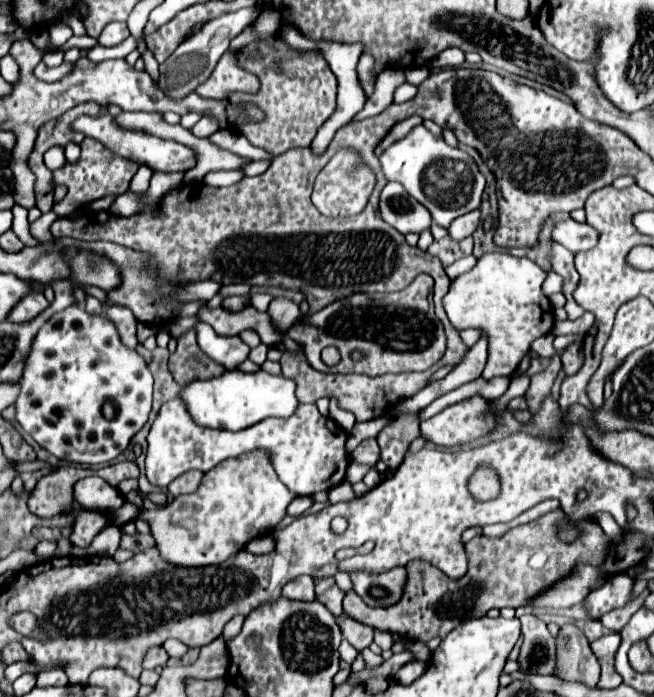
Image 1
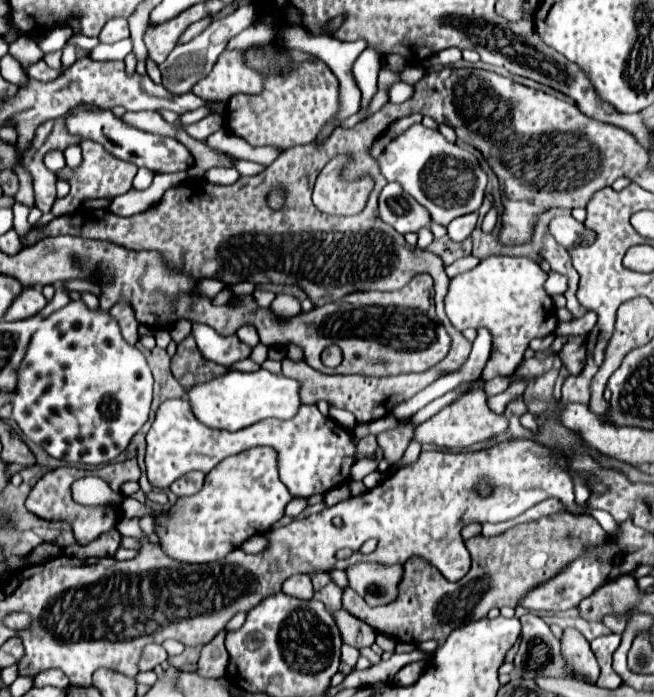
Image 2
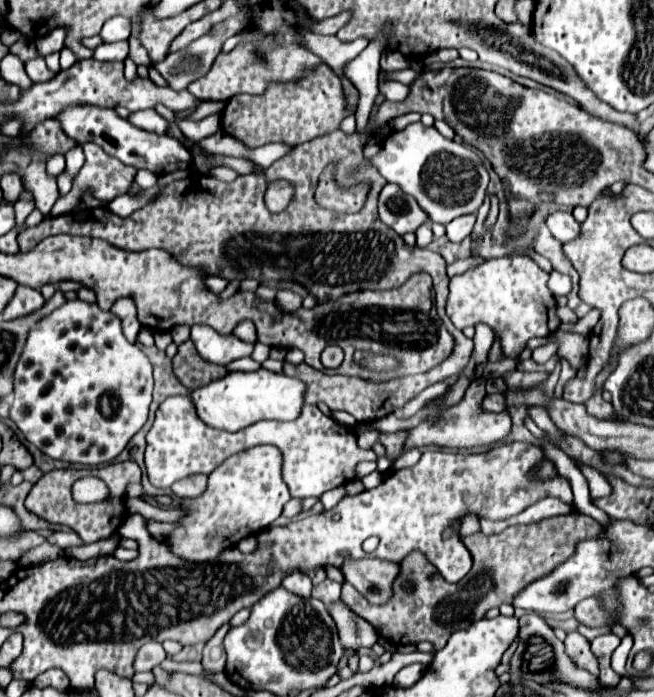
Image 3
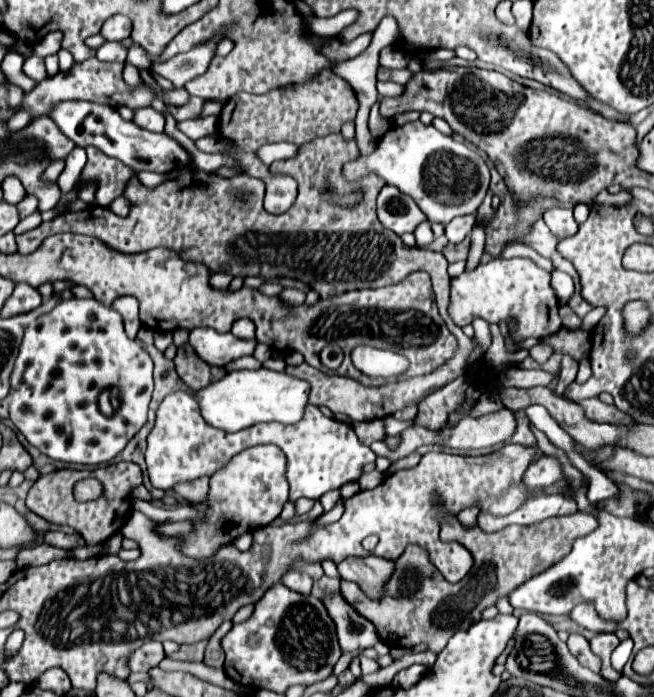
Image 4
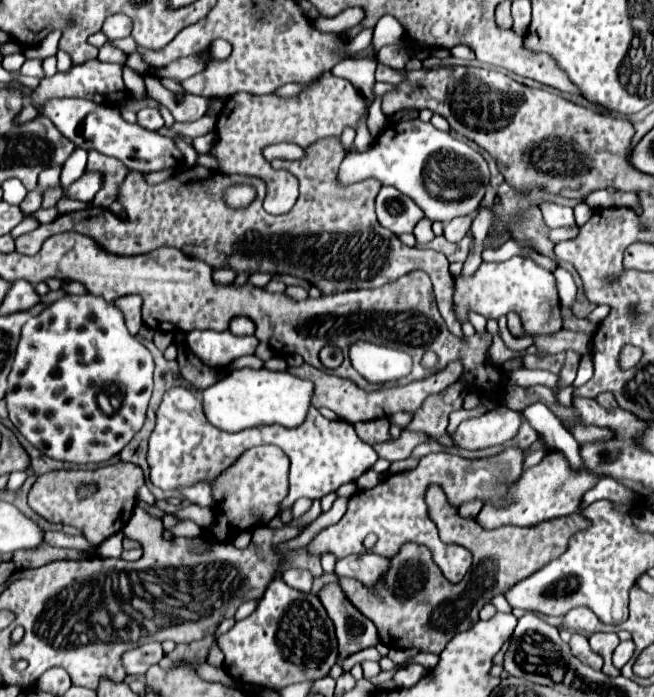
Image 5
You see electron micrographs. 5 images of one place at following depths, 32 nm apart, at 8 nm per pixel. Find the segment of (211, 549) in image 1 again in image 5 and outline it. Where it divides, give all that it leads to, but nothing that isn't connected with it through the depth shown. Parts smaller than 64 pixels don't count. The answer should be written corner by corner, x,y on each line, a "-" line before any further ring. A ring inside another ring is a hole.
256,446
246,450
234,460
220,476
212,480
214,498
214,524
204,528
202,546
194,548
196,554
208,550
218,542
230,542
236,534
252,530
258,524
268,524
278,516
280,504
288,494
288,458
276,446

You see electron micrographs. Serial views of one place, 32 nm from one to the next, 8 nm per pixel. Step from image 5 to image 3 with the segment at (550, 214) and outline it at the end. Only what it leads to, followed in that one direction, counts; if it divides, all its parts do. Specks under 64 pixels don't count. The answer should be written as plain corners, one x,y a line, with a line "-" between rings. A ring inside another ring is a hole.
554,212
546,220
546,226
550,228
552,236
562,244
574,240
580,234
580,224
574,220
574,216
570,212

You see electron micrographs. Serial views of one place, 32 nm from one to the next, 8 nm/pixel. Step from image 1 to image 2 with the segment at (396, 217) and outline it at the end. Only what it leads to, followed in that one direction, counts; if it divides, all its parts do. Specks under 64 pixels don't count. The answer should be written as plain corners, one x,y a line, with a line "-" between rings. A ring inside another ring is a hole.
388,182
380,194
380,218
400,234
418,232
432,222
428,210
396,182

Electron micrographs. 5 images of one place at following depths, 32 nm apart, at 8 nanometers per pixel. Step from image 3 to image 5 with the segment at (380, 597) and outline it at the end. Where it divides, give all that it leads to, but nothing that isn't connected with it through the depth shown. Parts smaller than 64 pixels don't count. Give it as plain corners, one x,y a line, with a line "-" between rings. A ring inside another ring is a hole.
376,554
348,556
348,558
336,562
338,576
354,578
354,580
362,582
366,588
374,588
388,570
390,570
390,560
376,556

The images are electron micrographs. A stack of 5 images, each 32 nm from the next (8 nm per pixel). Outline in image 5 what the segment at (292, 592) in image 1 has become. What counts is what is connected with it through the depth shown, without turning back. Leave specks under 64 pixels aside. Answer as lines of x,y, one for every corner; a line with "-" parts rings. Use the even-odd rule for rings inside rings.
294,568
284,570
282,580
284,580
290,588
300,590
300,592
310,592
310,588
312,588
312,574
306,572
306,570
294,570

